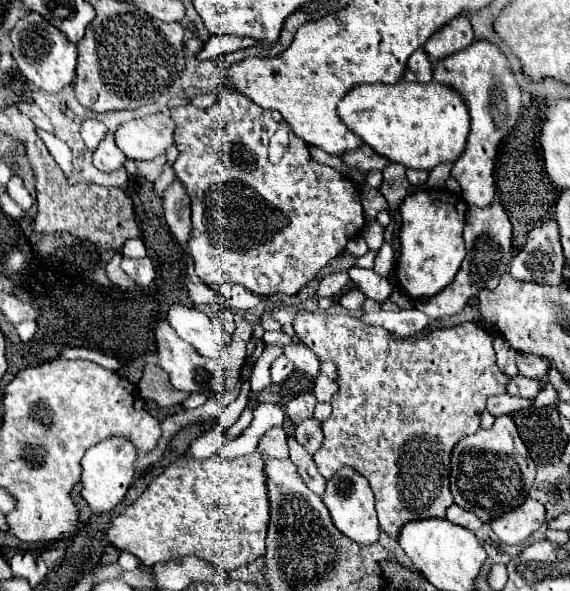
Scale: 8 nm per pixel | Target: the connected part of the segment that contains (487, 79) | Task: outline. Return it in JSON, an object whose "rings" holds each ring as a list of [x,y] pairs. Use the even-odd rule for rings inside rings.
{"rings":[[[475,40],[467,50],[451,54],[433,66],[433,80],[439,84],[453,86],[465,96],[471,114],[471,132],[467,138],[467,148],[461,158],[455,160],[451,168],[451,178],[455,178],[463,190],[463,198],[475,206],[487,206],[495,196],[493,166],[499,142],[517,124],[521,112],[521,88],[515,74],[507,62],[507,56],[489,40]]]}

